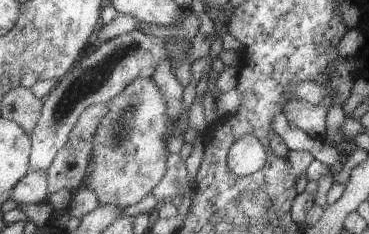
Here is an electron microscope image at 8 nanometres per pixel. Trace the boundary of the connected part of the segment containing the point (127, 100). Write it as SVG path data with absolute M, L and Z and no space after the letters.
M140 76L108 103L108 113L97 129L90 165L94 168L84 187L97 195L100 205L125 208L148 197L167 174L168 138L176 127L162 90L152 78Z

